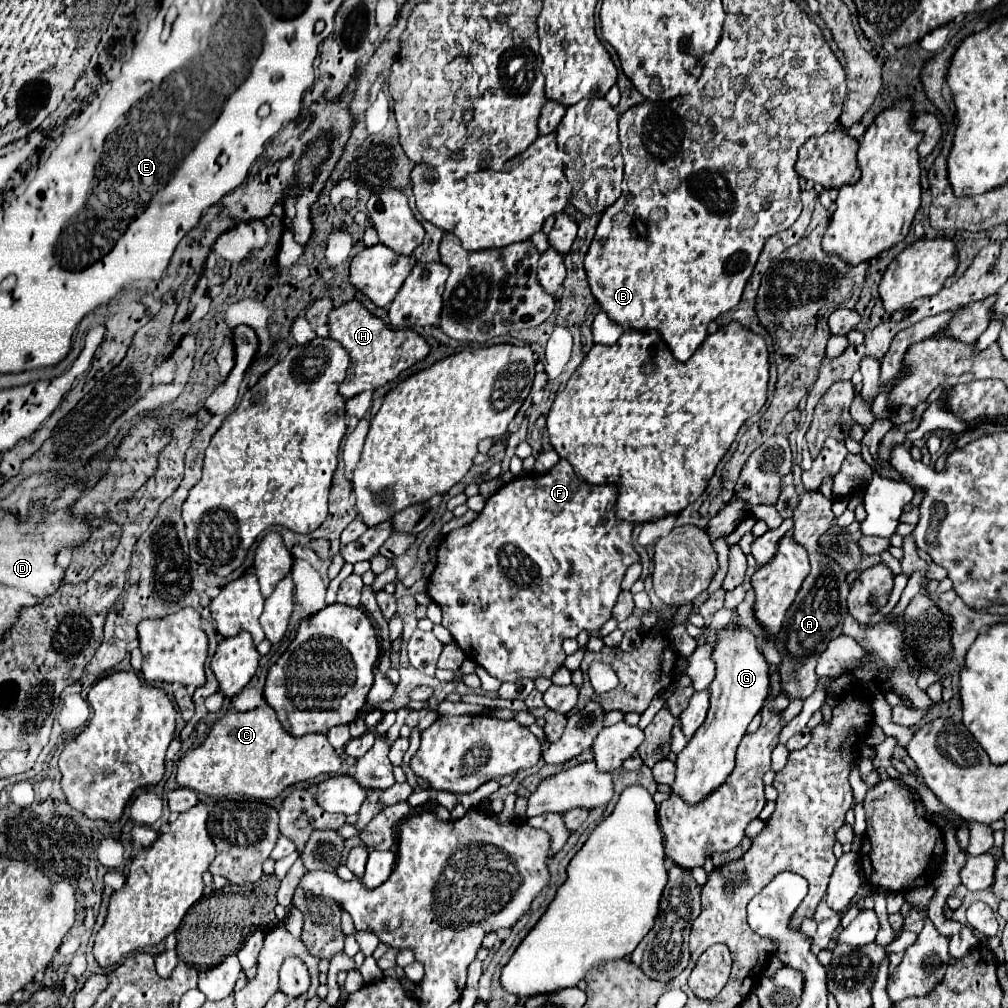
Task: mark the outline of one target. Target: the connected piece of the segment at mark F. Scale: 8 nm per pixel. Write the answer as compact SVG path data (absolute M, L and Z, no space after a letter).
M560 459L546 473L526 473L526 475L514 477L510 483L504 483L488 499L482 513L470 525L454 529L446 535L446 539L442 541L442 545L438 549L436 569L432 571L432 575L428 579L428 595L432 597L434 603L440 605L442 625L452 633L454 641L466 653L468 659L472 659L480 667L486 667L500 681L516 681L520 677L530 677L530 679L546 677L546 679L550 679L552 673L564 661L562 641L566 637L576 637L582 629L600 629L612 617L612 607L614 607L614 603L622 591L620 583L624 579L624 573L630 565L640 561L640 555L634 549L634 539L632 539L634 525L630 521L616 517L616 499L618 499L618 487L616 485L586 483L586 481L578 479L578 475L574 473L574 467L566 459Z

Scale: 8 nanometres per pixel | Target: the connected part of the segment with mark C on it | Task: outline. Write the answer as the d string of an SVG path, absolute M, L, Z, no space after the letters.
M260 705L252 711L234 711L220 717L212 725L206 741L178 761L176 781L182 787L210 797L228 797L236 793L266 801L278 797L288 785L338 771L340 757L326 735L310 733L294 737L284 731L270 705Z

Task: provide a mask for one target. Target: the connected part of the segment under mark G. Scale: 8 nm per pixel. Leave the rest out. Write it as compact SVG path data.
M734 623L718 633L712 661L716 663L716 675L710 685L708 717L676 759L676 781L672 783L672 791L688 803L698 803L700 797L712 793L732 773L736 747L754 715L760 713L770 691L770 665L758 649L758 639L744 625Z

